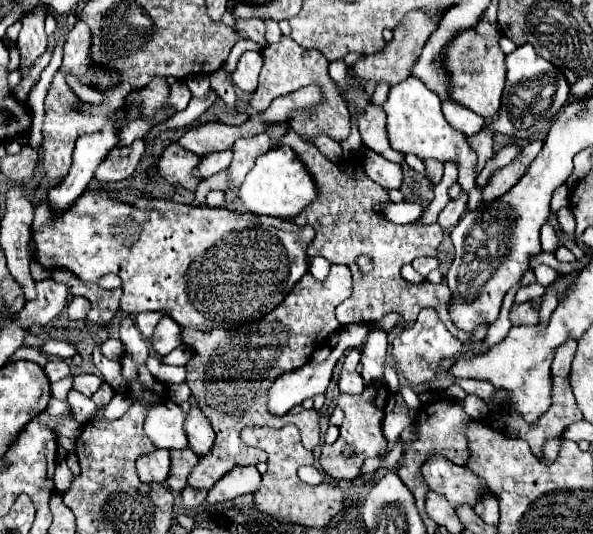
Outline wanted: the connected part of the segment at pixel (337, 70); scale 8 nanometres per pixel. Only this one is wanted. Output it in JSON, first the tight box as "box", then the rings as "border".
{"box":[329,60,349,84],"border":[[[335,60],[329,64],[329,76],[337,82],[337,84],[345,84],[345,80],[349,78],[349,70],[347,64],[343,60]]]}

